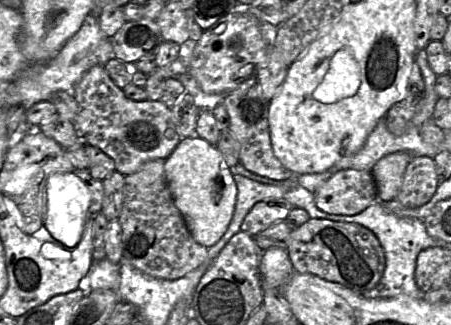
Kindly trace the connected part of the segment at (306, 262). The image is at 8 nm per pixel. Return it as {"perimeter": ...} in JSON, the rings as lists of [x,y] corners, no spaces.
{"perimeter":[[[309,219],[291,231],[286,251],[295,272],[318,276],[359,294],[374,288],[386,267],[385,253],[376,235],[355,223]]]}

